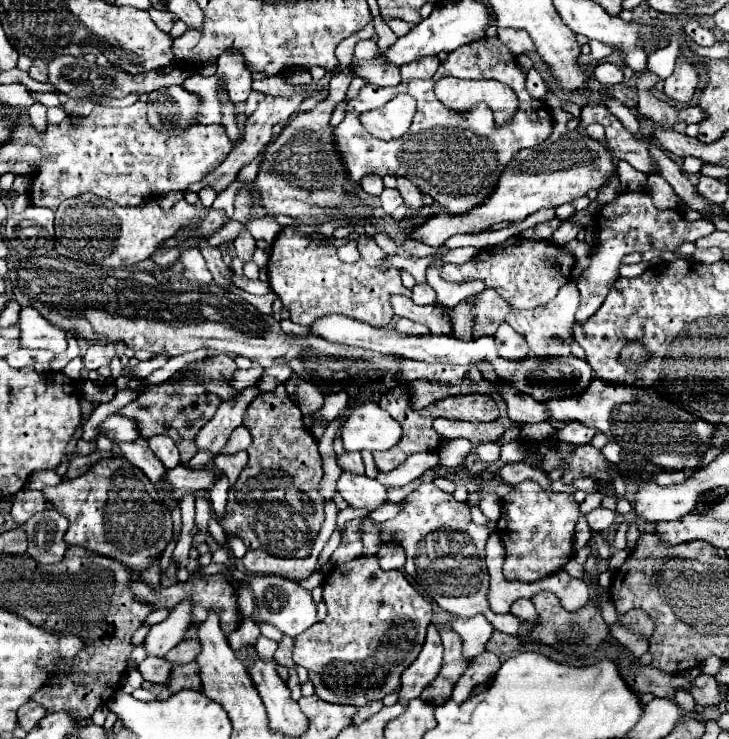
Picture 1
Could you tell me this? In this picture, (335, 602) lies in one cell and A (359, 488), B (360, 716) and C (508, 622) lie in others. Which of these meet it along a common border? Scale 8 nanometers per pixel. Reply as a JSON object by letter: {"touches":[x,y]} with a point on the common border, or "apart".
{"A":"apart","B":{"touches":[369,702]},"C":{"touches":[417,587]}}

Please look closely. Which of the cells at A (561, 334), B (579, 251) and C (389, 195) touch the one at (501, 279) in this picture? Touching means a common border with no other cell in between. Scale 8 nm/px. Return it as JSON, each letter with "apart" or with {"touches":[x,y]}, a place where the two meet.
{"A":{"touches":[544,304]},"B":{"touches":[569,252]},"C":"apart"}

